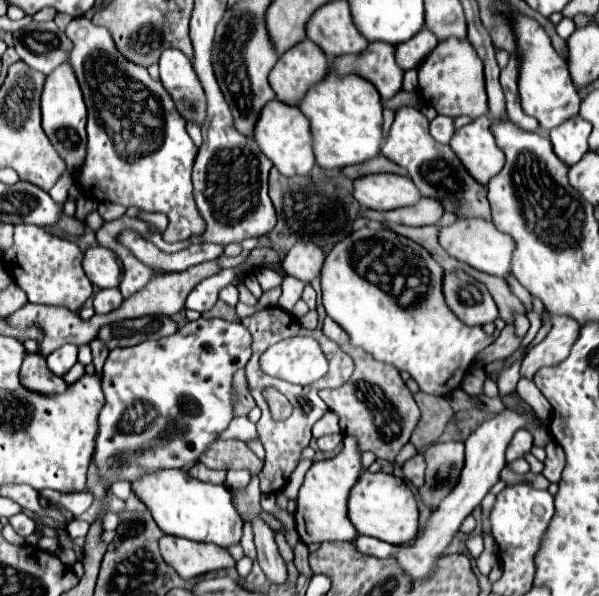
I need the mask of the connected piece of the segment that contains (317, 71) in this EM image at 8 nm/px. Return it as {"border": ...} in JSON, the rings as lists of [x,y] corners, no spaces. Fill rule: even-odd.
{"border":[[[308,38],[300,46],[286,50],[268,74],[268,82],[280,102],[298,106],[310,86],[318,84],[328,72],[326,54]]]}

